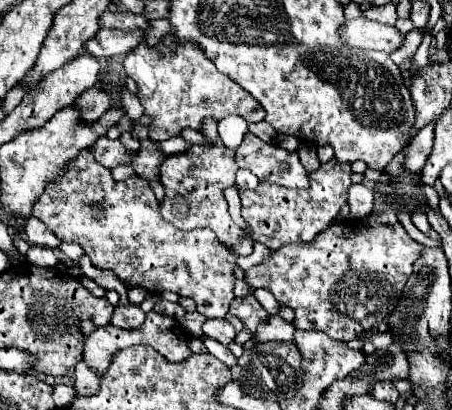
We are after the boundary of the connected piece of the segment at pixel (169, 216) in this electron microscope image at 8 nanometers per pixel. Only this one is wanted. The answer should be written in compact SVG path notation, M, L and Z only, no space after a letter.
M205 118L205 120L203 120L201 134L211 142L211 146L207 146L207 144L193 144L193 146L191 146L187 152L183 152L183 154L171 154L171 156L167 156L167 158L163 160L163 164L161 164L161 168L159 168L159 170L161 170L159 182L161 182L163 188L165 188L165 198L163 198L161 204L159 204L161 216L163 216L169 224L173 224L173 226L177 226L177 228L181 228L181 230L211 228L211 230L217 234L217 238L221 240L221 244L227 246L231 252L235 252L235 254L239 254L239 256L249 256L249 254L253 252L253 240L231 220L229 210L227 210L227 200L225 200L225 196L223 196L223 190L225 190L227 186L233 186L233 184L235 184L235 172L239 170L239 168L237 168L237 162L233 160L233 152L227 150L227 148L223 146L223 142L219 140L219 134L217 134L217 120L215 120L215 118Z

